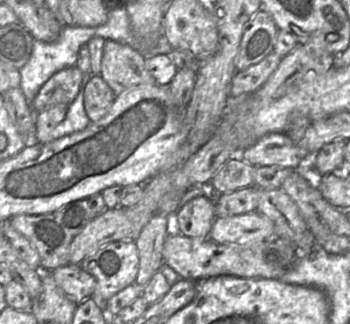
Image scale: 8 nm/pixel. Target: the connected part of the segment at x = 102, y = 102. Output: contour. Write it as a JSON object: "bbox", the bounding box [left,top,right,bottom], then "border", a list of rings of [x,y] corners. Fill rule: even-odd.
{"bbox":[84,75,115,122],"border":[[[100,75],[92,76],[84,90],[84,108],[91,122],[104,117],[115,100],[115,94]]]}

